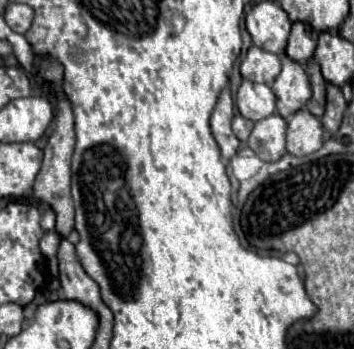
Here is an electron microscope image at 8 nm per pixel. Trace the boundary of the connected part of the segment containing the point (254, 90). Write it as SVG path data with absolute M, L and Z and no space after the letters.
M244 80L238 88L236 106L244 118L258 122L276 112L276 96L266 84L254 84Z

